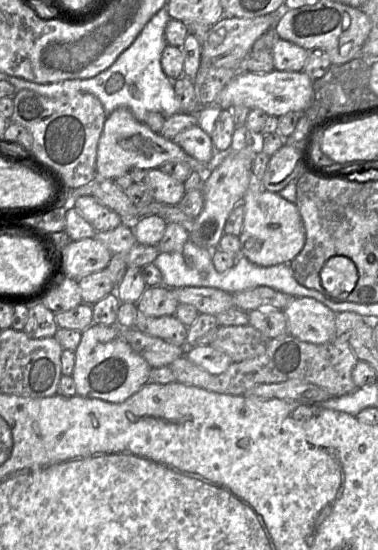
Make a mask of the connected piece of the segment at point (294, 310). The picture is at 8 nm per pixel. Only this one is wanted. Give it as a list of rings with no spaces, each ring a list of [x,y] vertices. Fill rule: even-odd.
[[[295,297],[283,312],[287,333],[300,341],[324,344],[337,336],[336,313],[314,298]]]

